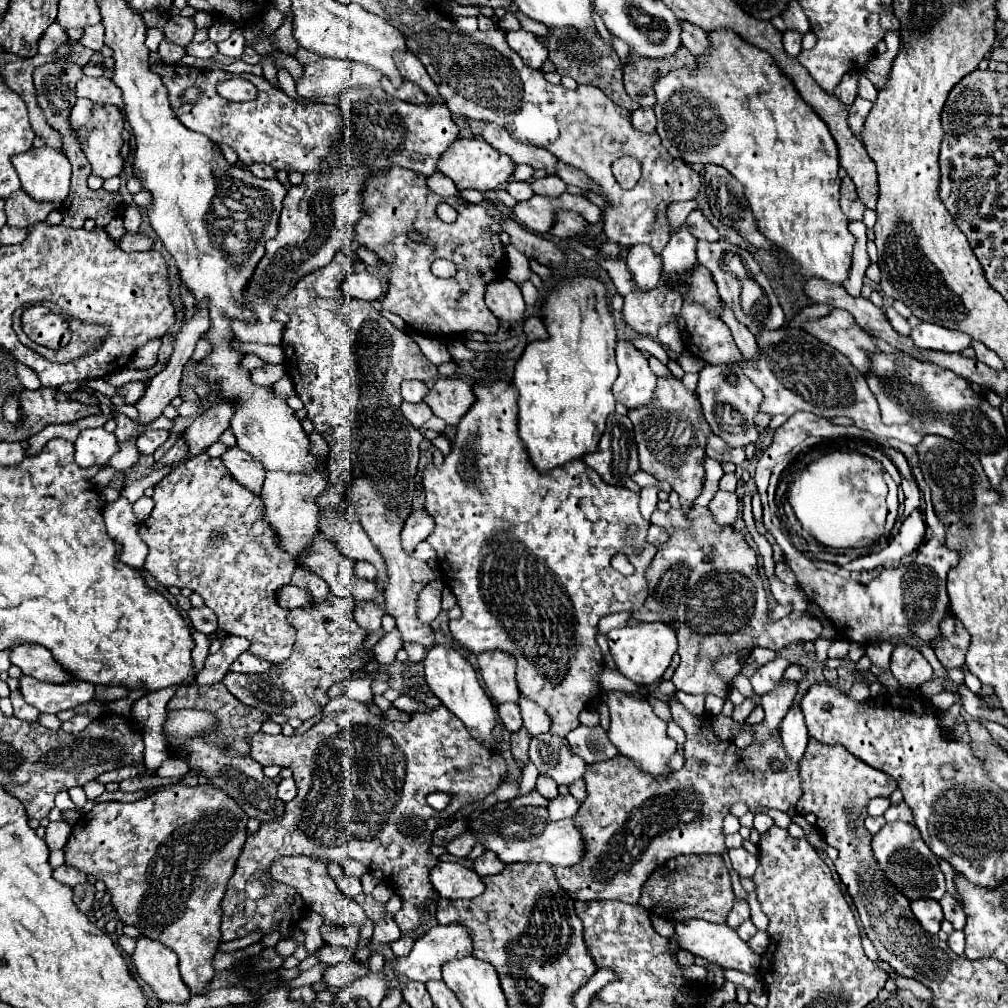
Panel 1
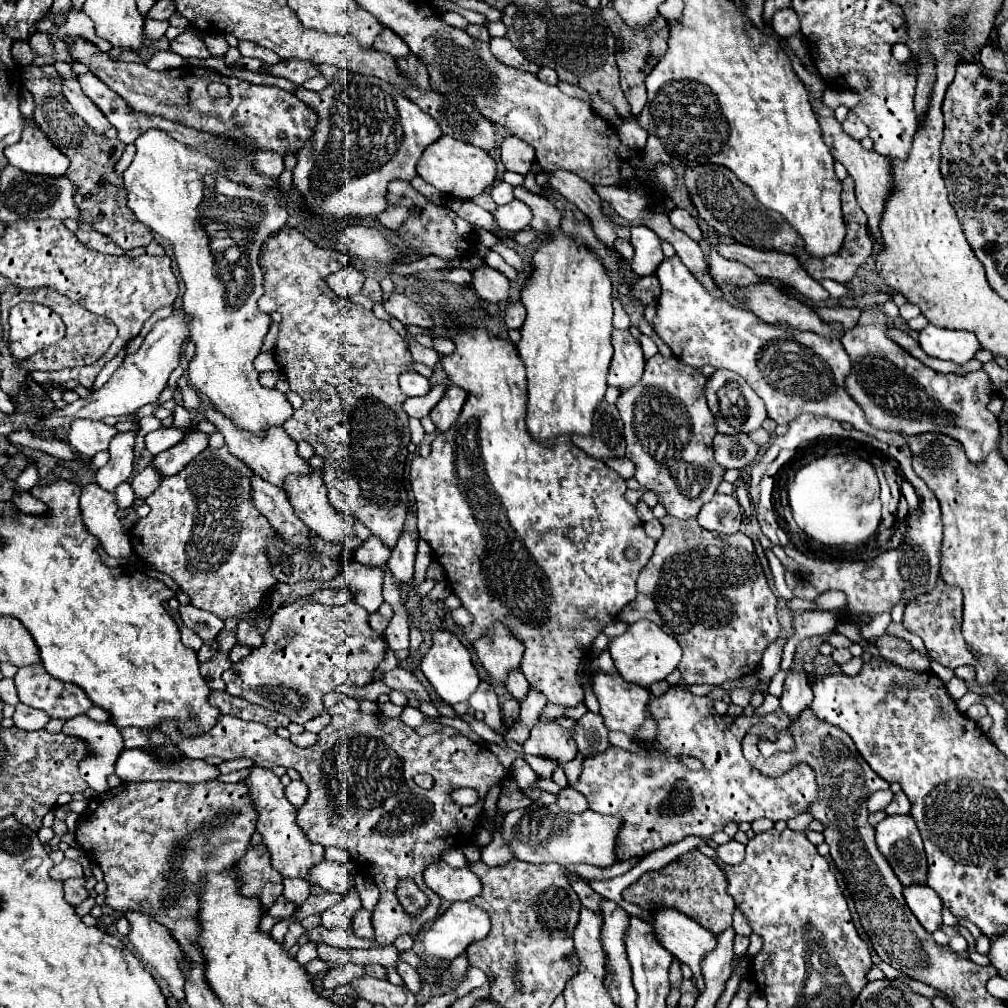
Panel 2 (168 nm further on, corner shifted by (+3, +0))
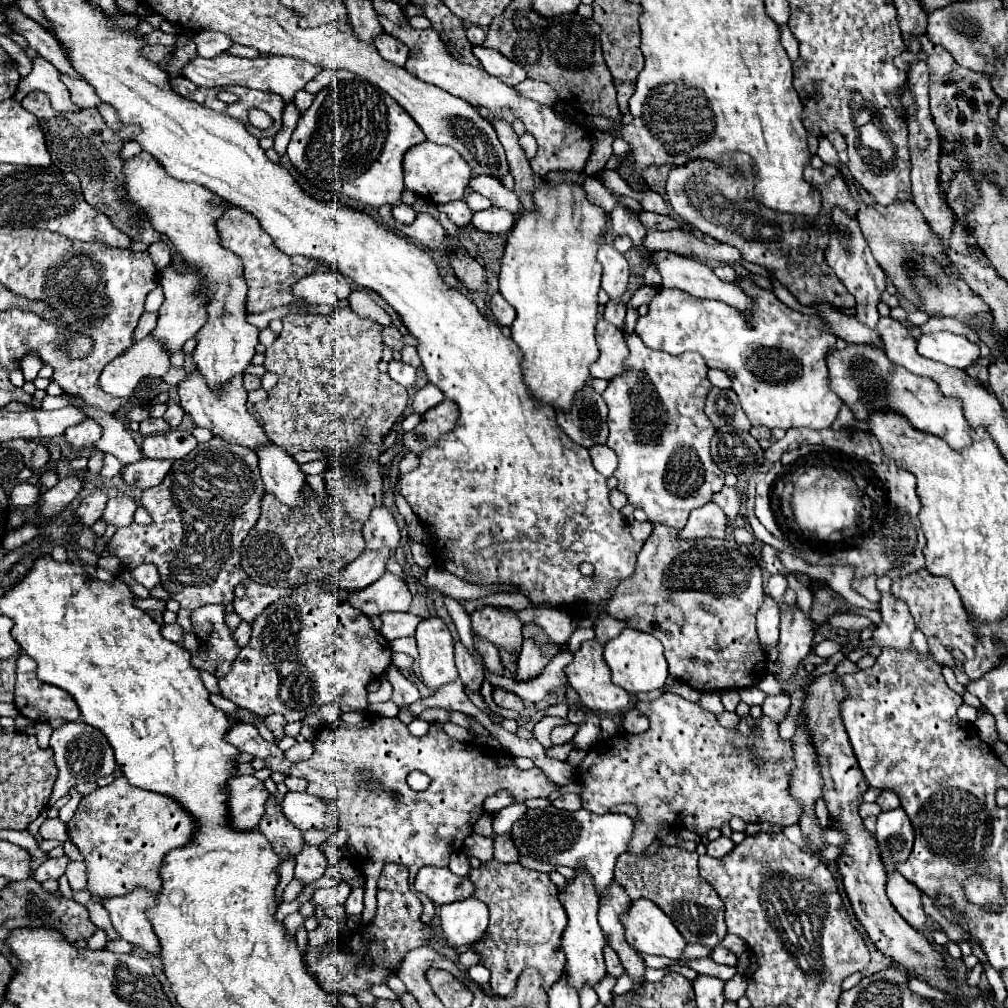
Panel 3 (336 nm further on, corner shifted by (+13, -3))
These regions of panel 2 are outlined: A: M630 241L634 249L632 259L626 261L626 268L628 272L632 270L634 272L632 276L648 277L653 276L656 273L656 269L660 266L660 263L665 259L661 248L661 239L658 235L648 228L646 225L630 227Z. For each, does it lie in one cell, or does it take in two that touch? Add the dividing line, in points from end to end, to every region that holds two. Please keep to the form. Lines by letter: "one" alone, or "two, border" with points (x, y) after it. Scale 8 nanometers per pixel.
A: one

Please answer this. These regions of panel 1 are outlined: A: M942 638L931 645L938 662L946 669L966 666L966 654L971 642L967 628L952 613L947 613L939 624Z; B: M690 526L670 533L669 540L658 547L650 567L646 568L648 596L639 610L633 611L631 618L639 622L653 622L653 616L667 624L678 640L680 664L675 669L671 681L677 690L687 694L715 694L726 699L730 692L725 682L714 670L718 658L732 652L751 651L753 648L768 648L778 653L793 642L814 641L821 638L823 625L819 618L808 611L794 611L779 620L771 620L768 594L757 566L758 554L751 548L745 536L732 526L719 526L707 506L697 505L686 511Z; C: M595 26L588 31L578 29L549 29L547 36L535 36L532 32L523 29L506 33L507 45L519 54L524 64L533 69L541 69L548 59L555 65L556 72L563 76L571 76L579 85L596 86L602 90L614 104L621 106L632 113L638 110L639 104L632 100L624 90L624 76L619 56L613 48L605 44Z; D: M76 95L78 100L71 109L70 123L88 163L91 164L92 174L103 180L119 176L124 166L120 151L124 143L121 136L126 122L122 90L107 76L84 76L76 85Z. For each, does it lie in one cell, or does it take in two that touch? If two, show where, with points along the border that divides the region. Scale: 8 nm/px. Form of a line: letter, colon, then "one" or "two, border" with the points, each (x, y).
A: one
B: one
C: two, border (536, 36), (546, 48), (548, 58)
D: two, border (78, 97), (87, 97), (98, 103), (115, 105), (122, 112)

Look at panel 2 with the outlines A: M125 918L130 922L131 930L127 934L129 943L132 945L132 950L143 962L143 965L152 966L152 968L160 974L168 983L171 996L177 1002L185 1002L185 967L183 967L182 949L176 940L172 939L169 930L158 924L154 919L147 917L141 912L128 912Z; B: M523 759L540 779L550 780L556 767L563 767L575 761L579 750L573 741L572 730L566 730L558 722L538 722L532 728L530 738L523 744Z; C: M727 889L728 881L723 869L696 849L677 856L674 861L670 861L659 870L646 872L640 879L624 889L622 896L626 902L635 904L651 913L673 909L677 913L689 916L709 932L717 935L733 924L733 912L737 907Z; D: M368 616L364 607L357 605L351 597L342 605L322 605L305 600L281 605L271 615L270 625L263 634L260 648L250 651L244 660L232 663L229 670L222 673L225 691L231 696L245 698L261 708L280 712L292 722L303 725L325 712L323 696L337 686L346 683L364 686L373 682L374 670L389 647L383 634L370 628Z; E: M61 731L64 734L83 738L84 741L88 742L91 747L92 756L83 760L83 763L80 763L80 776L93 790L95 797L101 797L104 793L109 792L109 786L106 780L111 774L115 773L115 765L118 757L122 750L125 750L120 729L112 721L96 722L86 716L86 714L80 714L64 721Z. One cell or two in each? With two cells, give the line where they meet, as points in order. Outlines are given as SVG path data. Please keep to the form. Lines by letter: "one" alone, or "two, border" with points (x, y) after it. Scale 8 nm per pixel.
A: one
B: two, border (524, 754), (528, 753), (533, 756), (544, 757), (557, 766)
C: one
D: one
E: one

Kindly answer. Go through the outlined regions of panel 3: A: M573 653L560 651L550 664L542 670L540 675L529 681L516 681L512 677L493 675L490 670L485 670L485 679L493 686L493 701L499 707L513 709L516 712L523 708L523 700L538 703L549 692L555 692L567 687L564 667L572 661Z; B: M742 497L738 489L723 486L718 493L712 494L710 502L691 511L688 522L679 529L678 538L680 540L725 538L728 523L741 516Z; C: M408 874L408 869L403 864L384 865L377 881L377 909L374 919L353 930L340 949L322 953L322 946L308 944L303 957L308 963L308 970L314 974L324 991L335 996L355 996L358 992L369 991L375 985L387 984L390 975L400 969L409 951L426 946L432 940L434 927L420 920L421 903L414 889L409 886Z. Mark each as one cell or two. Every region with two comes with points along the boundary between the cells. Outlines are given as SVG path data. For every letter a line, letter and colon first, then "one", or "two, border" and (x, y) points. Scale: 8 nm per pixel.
A: two, border (495, 688), (501, 687), (510, 690), (522, 700)
B: two, border (710, 502), (715, 503), (721, 509), (727, 524)
C: one

